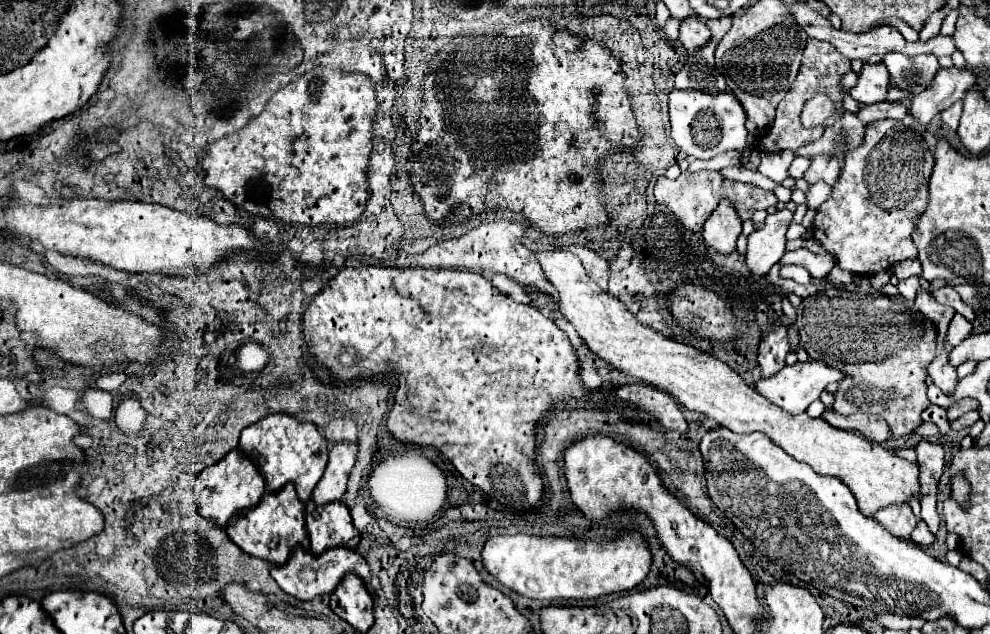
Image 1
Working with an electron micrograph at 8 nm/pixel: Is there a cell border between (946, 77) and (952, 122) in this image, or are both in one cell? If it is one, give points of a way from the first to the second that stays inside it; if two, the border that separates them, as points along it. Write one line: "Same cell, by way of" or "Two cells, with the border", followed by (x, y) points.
Two cells, with the border (941, 113), (947, 110), (947, 108), (950, 108), (953, 104), (955, 104), (955, 102), (960, 100), (963, 101)

